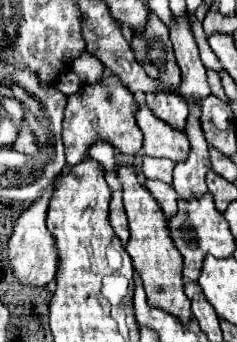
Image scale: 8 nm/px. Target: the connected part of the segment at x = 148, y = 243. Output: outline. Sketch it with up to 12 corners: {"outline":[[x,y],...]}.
{"outline":[[119,166],[147,300],[185,324],[183,256],[151,192]]}

